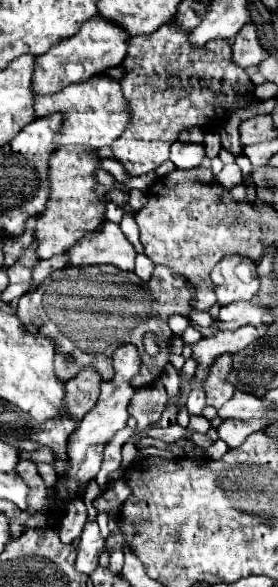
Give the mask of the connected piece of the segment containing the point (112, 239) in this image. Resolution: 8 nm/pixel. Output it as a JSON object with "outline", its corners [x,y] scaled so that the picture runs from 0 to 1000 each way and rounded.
{"outline":[[[378,375],[356,392],[313,399],[284,419],[263,419],[248,429],[255,453],[320,453],[320,450],[414,450],[450,463],[486,460],[489,429],[478,416],[450,405],[428,382]]]}

